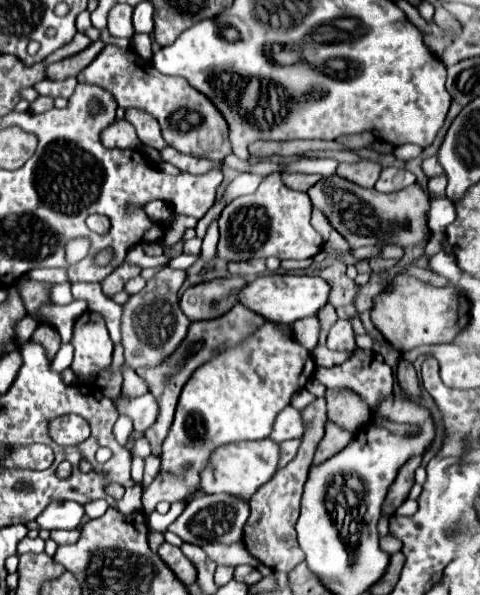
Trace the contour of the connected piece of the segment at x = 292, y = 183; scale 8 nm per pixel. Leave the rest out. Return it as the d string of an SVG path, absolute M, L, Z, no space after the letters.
M295 172L295 174L283 174L283 182L293 188L293 190L299 190L299 192L307 192L311 186L315 186L319 180L323 180L323 176L319 174L301 174L301 172Z

